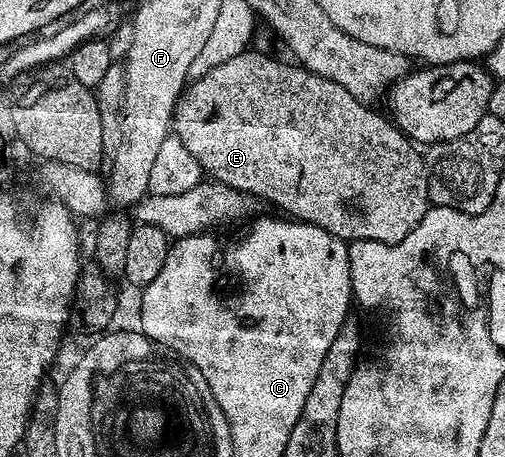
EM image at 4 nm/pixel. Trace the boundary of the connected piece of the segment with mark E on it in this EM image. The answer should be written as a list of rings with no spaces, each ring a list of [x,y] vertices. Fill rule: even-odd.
[[[254,52],[241,53],[228,59],[228,63],[220,63],[220,67],[212,67],[208,75],[191,80],[182,96],[178,98],[178,106],[174,109],[172,133],[182,140],[184,147],[188,147],[188,151],[192,151],[192,156],[195,157],[196,163],[200,163],[203,174],[207,178],[219,181],[222,185],[239,189],[253,198],[263,197],[264,200],[271,201],[280,208],[277,210],[287,218],[306,221],[310,225],[328,231],[328,235],[336,235],[341,241],[347,243],[379,241],[394,245],[400,239],[404,239],[404,235],[408,235],[408,231],[412,231],[412,227],[416,227],[416,223],[420,223],[420,219],[424,219],[426,212],[432,208],[428,191],[430,175],[426,172],[426,158],[419,152],[414,142],[399,131],[389,116],[381,117],[367,102],[358,101],[352,95],[348,95],[348,91],[344,91],[340,83],[332,83],[332,79],[324,79],[297,63],[285,65],[284,62],[277,61],[266,53]]]

